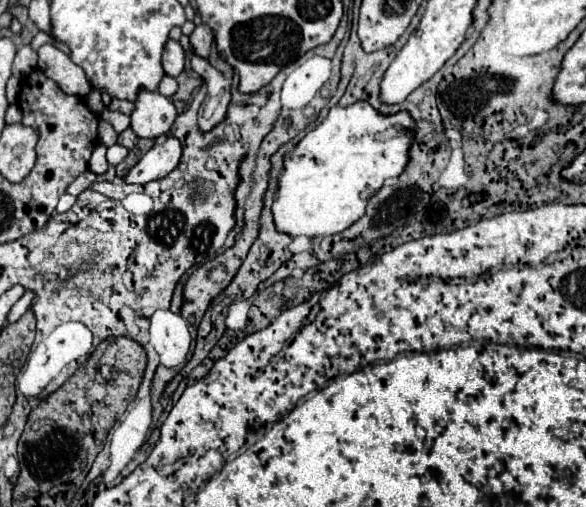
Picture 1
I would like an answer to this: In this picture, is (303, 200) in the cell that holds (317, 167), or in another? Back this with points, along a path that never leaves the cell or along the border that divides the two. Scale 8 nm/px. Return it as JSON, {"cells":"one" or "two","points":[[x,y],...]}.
{"cells":"one","points":[[312,185]]}

